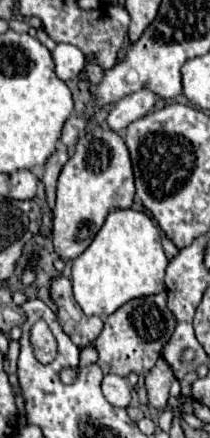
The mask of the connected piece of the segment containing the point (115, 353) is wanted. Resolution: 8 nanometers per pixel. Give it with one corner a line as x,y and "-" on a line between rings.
167,292
133,298
105,318
103,332
93,342
99,352
97,364
103,370
103,374
119,374
119,376
127,376
129,372
147,374
155,366
161,348
167,344
173,330
175,318
167,308

